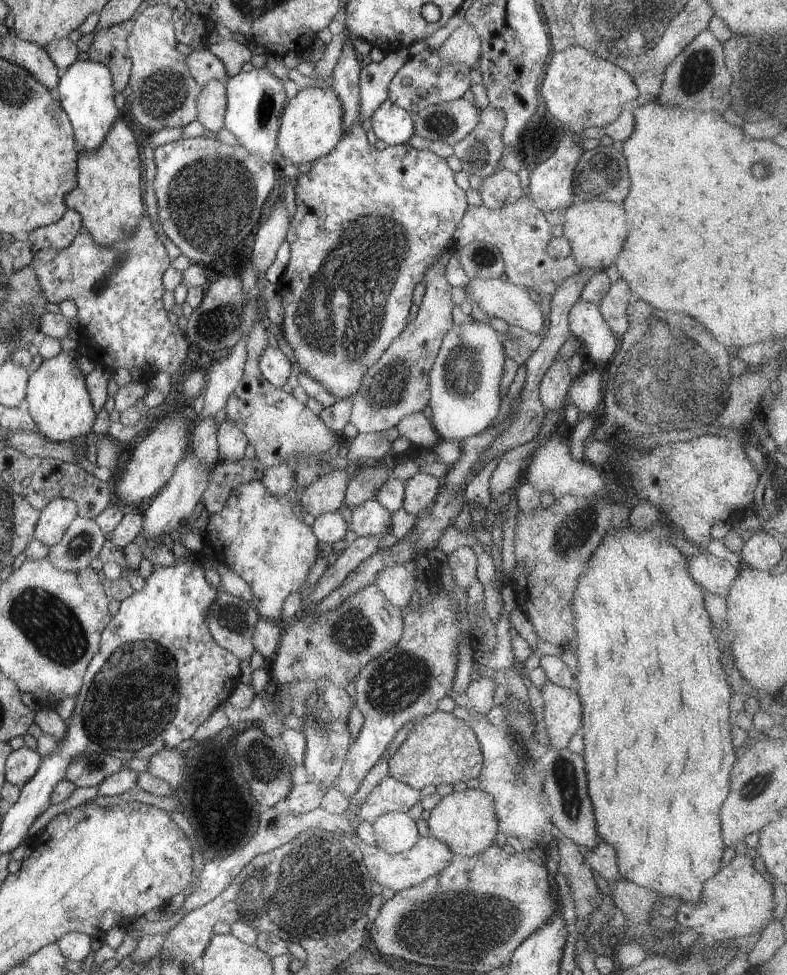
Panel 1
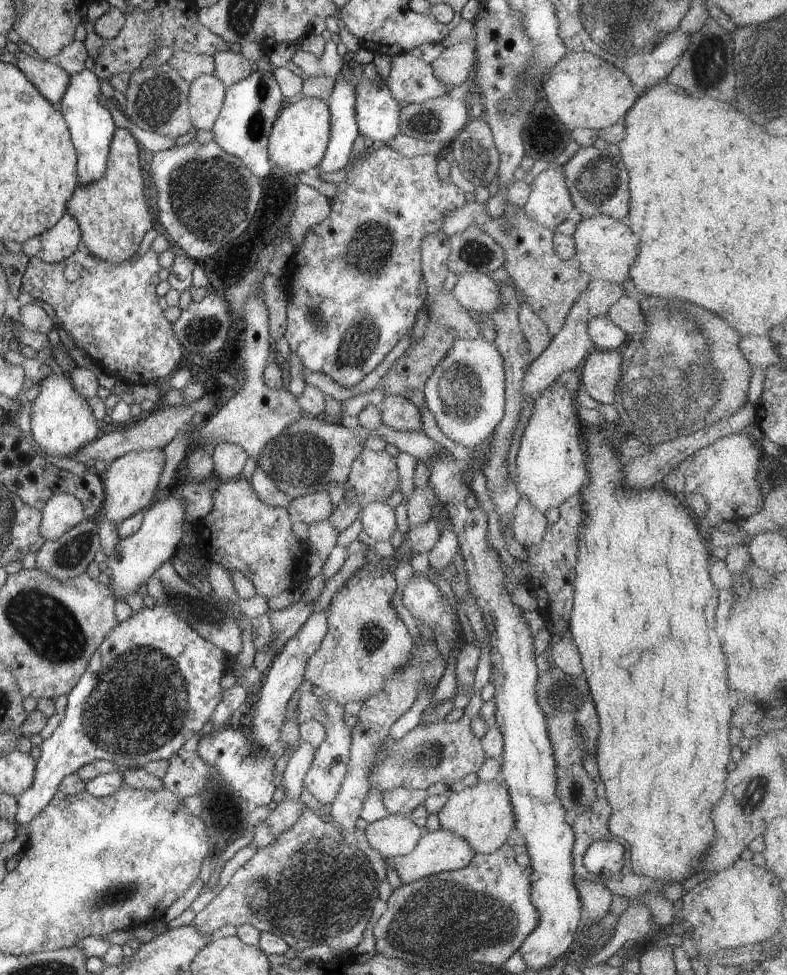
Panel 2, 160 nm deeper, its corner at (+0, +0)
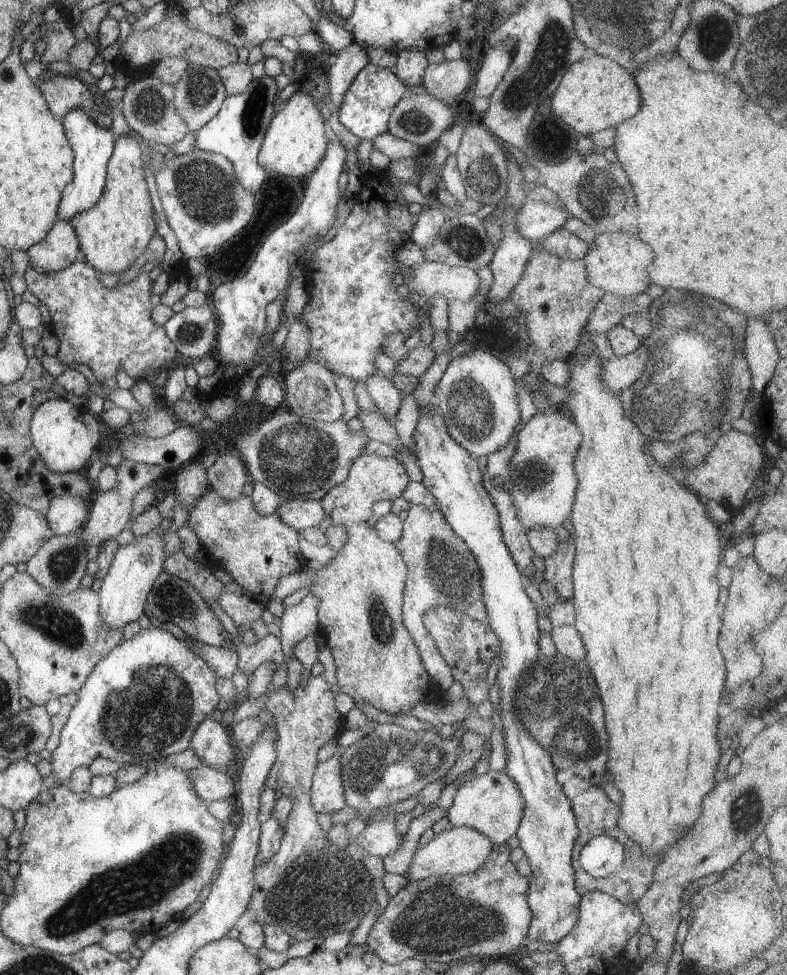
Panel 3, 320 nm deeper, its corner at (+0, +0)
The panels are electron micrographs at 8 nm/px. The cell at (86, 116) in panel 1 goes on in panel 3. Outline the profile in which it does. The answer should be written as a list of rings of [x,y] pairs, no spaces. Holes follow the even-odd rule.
[[[83,109],[71,110],[62,120],[66,138],[73,150],[73,179],[62,191],[58,205],[57,220],[71,221],[74,216],[91,209],[105,189],[107,164],[115,150],[116,135],[110,126],[100,127]]]

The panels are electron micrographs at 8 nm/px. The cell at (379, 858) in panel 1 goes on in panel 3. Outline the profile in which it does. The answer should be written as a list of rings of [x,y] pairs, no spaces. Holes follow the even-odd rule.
[[[454,827],[436,834],[427,846],[417,848],[406,872],[409,881],[419,881],[433,876],[458,876],[476,872],[493,851],[491,840],[472,827]]]

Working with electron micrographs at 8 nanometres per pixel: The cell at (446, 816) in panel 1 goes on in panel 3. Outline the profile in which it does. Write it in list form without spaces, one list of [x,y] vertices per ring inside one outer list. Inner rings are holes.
[[[489,770],[484,774],[474,775],[459,786],[453,799],[453,804],[446,815],[454,827],[475,828],[494,845],[506,843],[516,834],[525,809],[522,793],[514,780],[504,771]]]

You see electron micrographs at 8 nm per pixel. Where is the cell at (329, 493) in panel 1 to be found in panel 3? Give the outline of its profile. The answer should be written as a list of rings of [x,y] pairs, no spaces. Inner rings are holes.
[[[314,499],[284,501],[275,513],[282,522],[299,532],[310,527],[318,528],[321,520],[326,516],[321,501],[315,501]]]

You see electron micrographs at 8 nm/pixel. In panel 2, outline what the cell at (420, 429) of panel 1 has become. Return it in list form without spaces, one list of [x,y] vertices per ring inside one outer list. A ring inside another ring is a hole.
[[[386,395],[379,407],[384,425],[399,431],[420,430],[421,416],[418,408],[400,395]]]

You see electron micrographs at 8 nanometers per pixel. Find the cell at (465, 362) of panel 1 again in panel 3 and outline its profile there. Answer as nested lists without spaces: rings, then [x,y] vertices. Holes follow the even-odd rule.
[[[470,348],[448,365],[437,384],[438,408],[444,415],[450,436],[475,459],[482,461],[505,446],[521,426],[517,382],[508,365],[496,355],[480,348]]]

